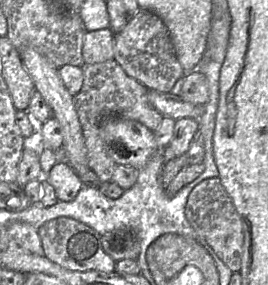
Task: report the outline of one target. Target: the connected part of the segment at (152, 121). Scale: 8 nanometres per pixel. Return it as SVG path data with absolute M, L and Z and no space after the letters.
M108 60L101 63L85 64L81 66L83 71L83 84L80 91L73 96L74 106L81 123L89 168L98 176L102 184L111 182L116 164L106 153L104 144L100 138L99 129L102 121L108 116L118 116L125 119L135 120L154 132L160 125L163 115L160 114L148 101L148 89L128 76L122 67L115 60Z

